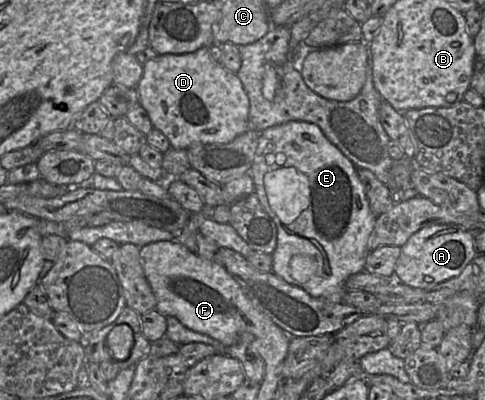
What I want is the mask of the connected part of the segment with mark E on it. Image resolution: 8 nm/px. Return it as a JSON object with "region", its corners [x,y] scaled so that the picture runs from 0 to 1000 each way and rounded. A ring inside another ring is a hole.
{"region":[[[596,303],[538,328],[515,435],[524,483],[571,570],[559,680],[643,743],[705,758],[715,730],[713,698],[751,675],[763,630],[759,608],[775,555],[730,410],[670,343],[652,310]],[[551,385],[567,390],[561,410],[551,410]]]}

